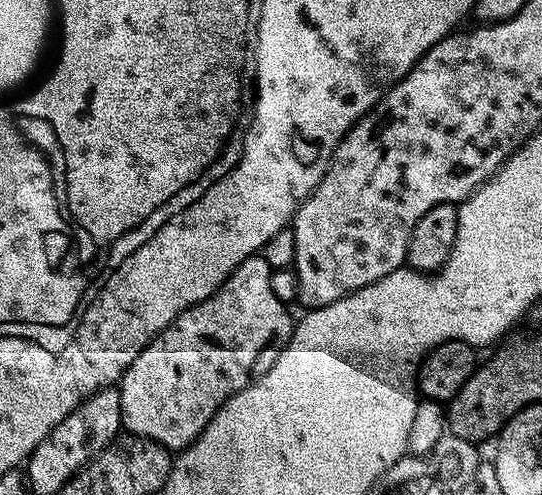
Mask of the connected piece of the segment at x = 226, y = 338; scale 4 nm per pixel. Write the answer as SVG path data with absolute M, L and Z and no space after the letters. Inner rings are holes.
M262 256L246 258L232 274L227 275L227 281L211 297L184 310L172 325L144 346L123 371L118 387L119 407L123 409L122 425L126 429L128 426L132 435L149 438L171 452L182 451L202 434L215 417L215 411L232 394L248 385L254 374L264 374L270 368L271 357L286 346L293 333L293 318L291 322L288 307L270 288L271 274L272 268L265 264Z

